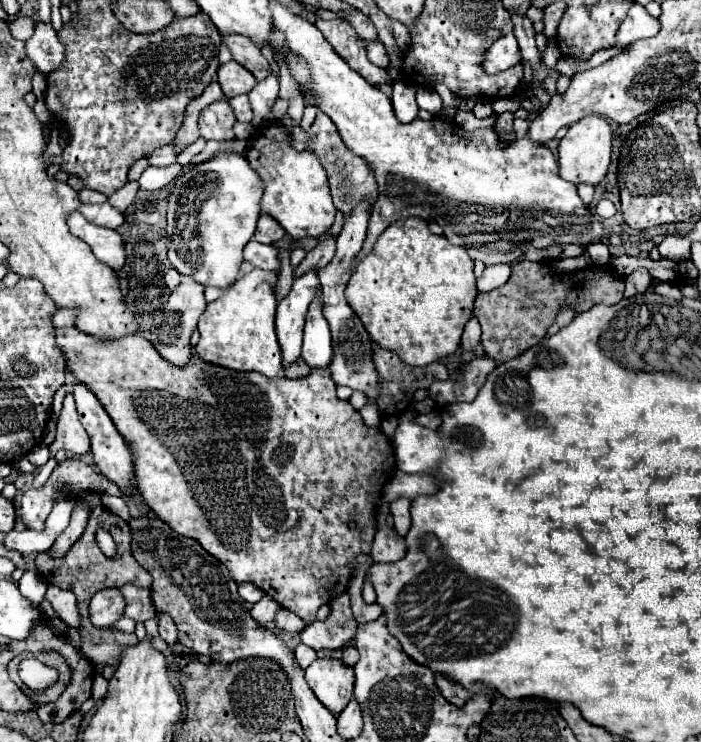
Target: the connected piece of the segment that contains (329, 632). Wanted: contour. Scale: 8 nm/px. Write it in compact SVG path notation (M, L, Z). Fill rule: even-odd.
M341 595L331 601L331 615L325 621L313 621L307 625L299 637L305 645L313 647L315 651L329 647L339 649L345 641L349 641L357 631L357 621L351 613L349 595Z

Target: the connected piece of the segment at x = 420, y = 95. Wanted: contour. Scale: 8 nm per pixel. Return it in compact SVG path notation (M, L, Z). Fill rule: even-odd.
M419 87L417 89L417 103L419 103L419 109L425 109L425 111L429 111L433 115L439 115L439 111L443 109L443 101L437 95L435 89Z

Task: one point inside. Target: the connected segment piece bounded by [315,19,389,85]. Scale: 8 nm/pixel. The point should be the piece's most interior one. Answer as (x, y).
(339, 33)

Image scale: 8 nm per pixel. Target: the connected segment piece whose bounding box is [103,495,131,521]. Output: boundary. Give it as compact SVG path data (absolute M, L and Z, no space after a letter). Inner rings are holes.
M103 495L103 503L105 503L105 507L109 507L109 509L111 509L115 515L119 515L121 519L131 521L131 515L129 515L129 509L127 509L127 503L123 501L123 497Z

